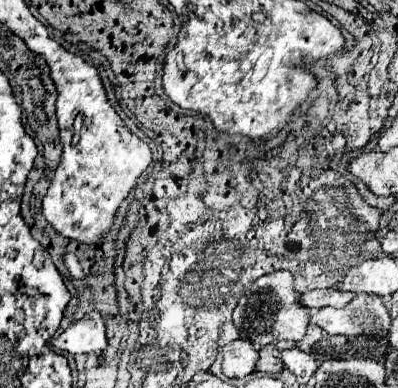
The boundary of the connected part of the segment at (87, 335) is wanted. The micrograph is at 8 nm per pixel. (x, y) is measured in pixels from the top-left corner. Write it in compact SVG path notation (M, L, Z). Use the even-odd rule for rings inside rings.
M97 311L87 313L83 319L69 325L59 337L53 337L51 345L69 355L79 355L79 353L99 355L107 347L103 317Z

